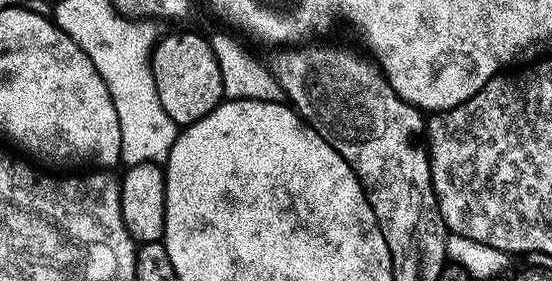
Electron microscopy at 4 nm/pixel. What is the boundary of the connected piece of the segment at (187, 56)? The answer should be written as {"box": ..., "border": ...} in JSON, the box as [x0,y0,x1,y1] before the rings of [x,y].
{"box":[152,34,225,129],"border":[[[165,34],[156,45],[152,54],[154,69],[154,85],[158,85],[158,98],[162,100],[162,109],[170,113],[177,127],[187,129],[202,121],[210,113],[214,113],[225,102],[222,69],[219,68],[218,57],[214,53],[211,42],[200,35],[168,35]]]}

